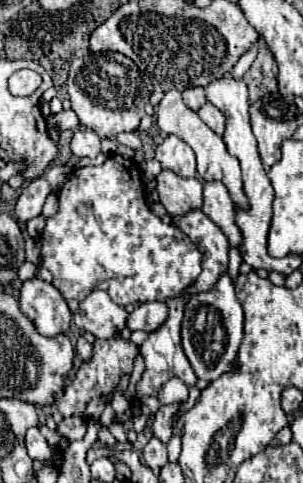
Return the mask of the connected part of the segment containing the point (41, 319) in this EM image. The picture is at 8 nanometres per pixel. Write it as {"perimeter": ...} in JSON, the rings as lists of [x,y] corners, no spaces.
{"perimeter":[[[41,278],[23,282],[19,306],[43,336],[53,338],[71,326],[71,310],[65,298],[53,284],[47,284]]]}

